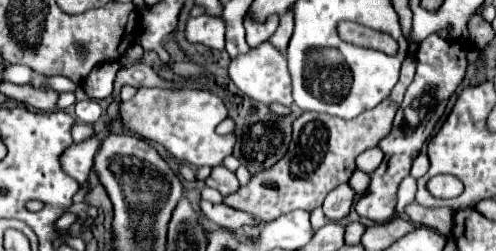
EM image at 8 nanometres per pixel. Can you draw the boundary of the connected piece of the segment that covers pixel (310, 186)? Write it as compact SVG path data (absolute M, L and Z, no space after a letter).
M410 53L404 63L402 63L402 73L400 81L392 89L390 97L384 99L380 105L374 109L358 115L356 119L344 121L340 117L330 117L326 113L302 113L294 125L292 125L292 141L290 147L274 167L266 171L258 171L250 177L250 181L238 191L230 193L224 197L224 203L230 205L232 209L240 209L244 213L254 215L260 221L274 221L284 213L290 213L294 209L304 209L312 211L322 205L324 197L338 185L348 183L350 175L356 169L354 159L366 151L378 145L384 135L388 135L394 115L402 103L402 97L412 83L416 73L416 59L414 53Z

